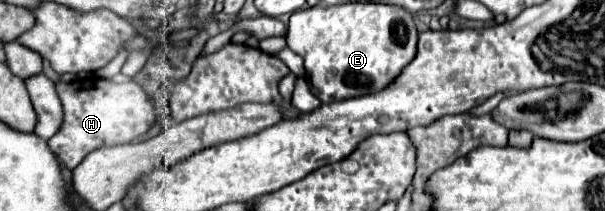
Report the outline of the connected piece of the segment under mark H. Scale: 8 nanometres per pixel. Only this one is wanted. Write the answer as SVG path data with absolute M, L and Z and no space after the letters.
M85 78L73 82L59 82L57 94L63 104L63 126L49 140L49 148L59 156L59 160L73 170L89 152L101 148L103 144L125 144L143 136L157 122L155 100L133 80L125 84L113 84L101 78Z

